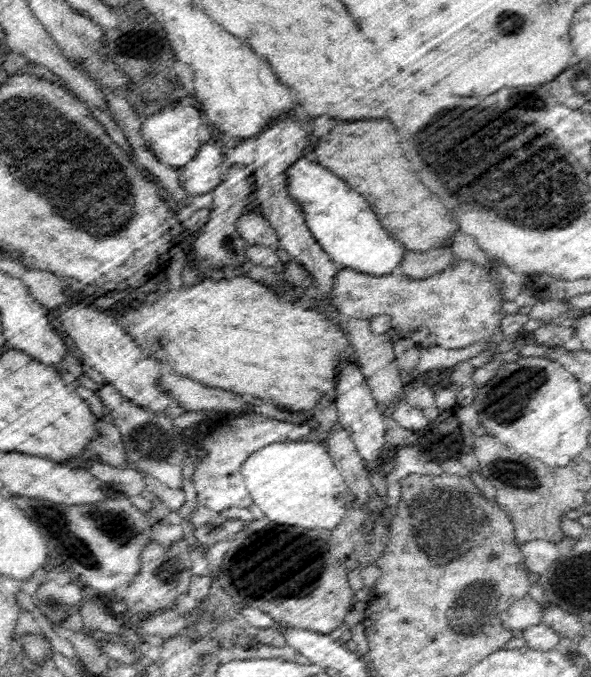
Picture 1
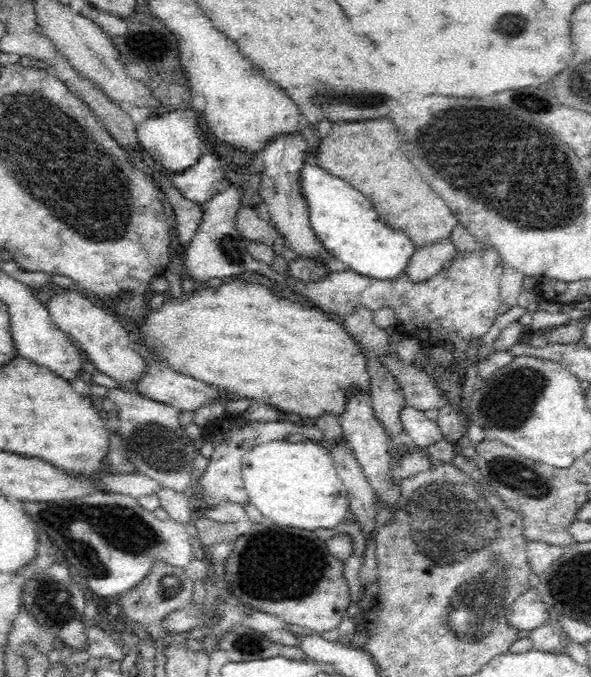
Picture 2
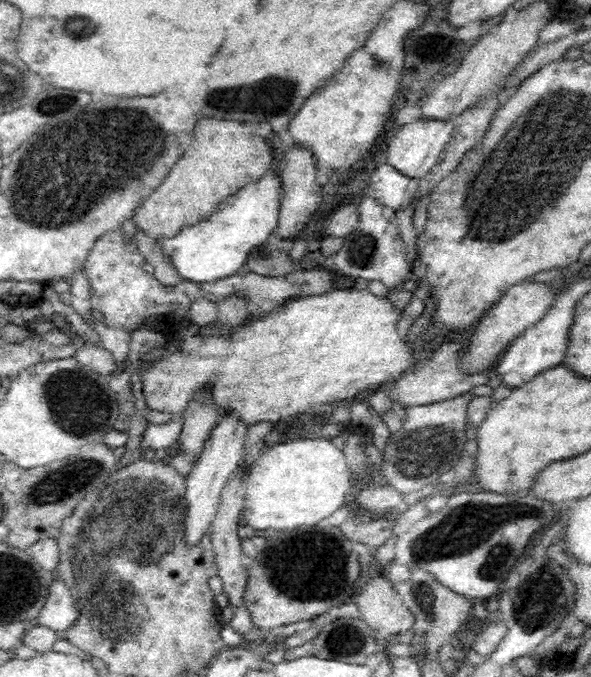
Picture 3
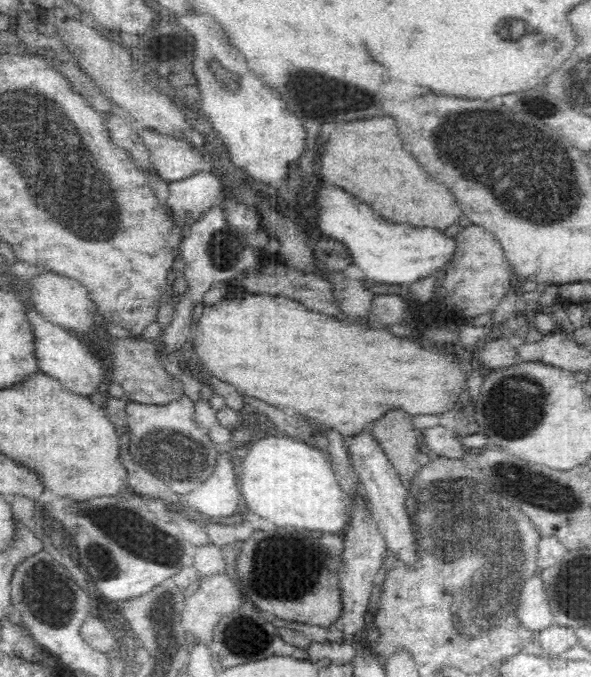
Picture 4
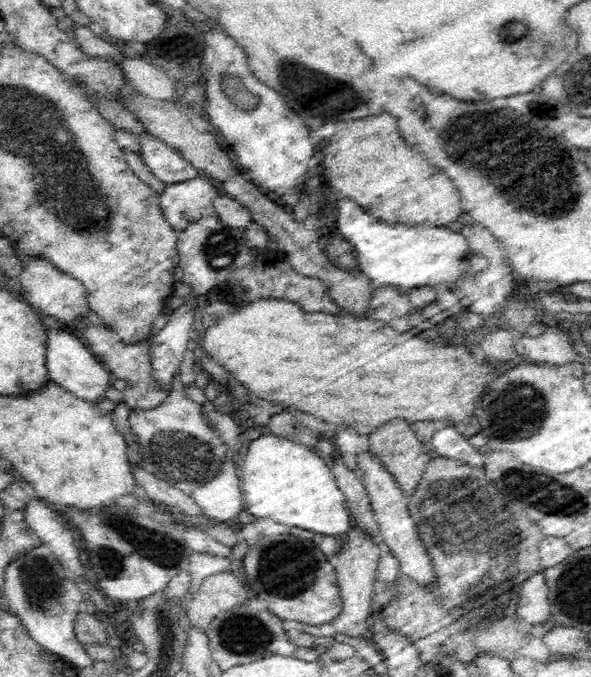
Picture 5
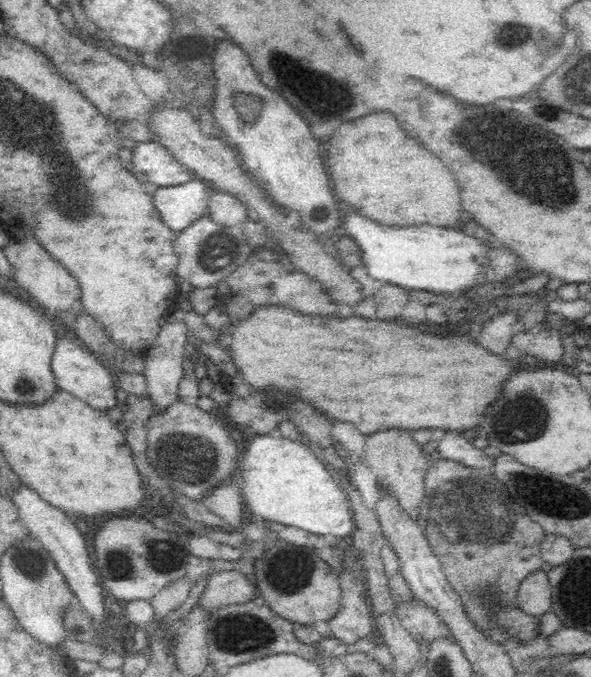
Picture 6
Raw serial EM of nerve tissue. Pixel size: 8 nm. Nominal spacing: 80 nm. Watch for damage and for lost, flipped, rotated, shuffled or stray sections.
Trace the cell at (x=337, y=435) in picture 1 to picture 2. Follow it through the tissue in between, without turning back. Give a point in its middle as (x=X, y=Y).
(x=361, y=495)

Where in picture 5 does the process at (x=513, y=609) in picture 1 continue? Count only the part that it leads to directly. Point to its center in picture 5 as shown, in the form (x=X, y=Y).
(x=534, y=608)

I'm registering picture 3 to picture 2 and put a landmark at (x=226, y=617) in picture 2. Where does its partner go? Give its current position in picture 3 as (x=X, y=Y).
(x=364, y=617)

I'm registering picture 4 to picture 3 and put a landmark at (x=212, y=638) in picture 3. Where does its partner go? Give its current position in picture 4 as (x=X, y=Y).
(x=378, y=638)

